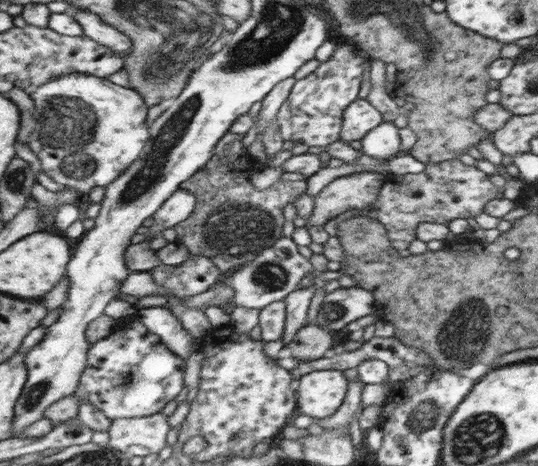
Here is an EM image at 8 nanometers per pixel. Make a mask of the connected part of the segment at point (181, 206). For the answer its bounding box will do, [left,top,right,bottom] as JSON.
[149,188,197,235]

